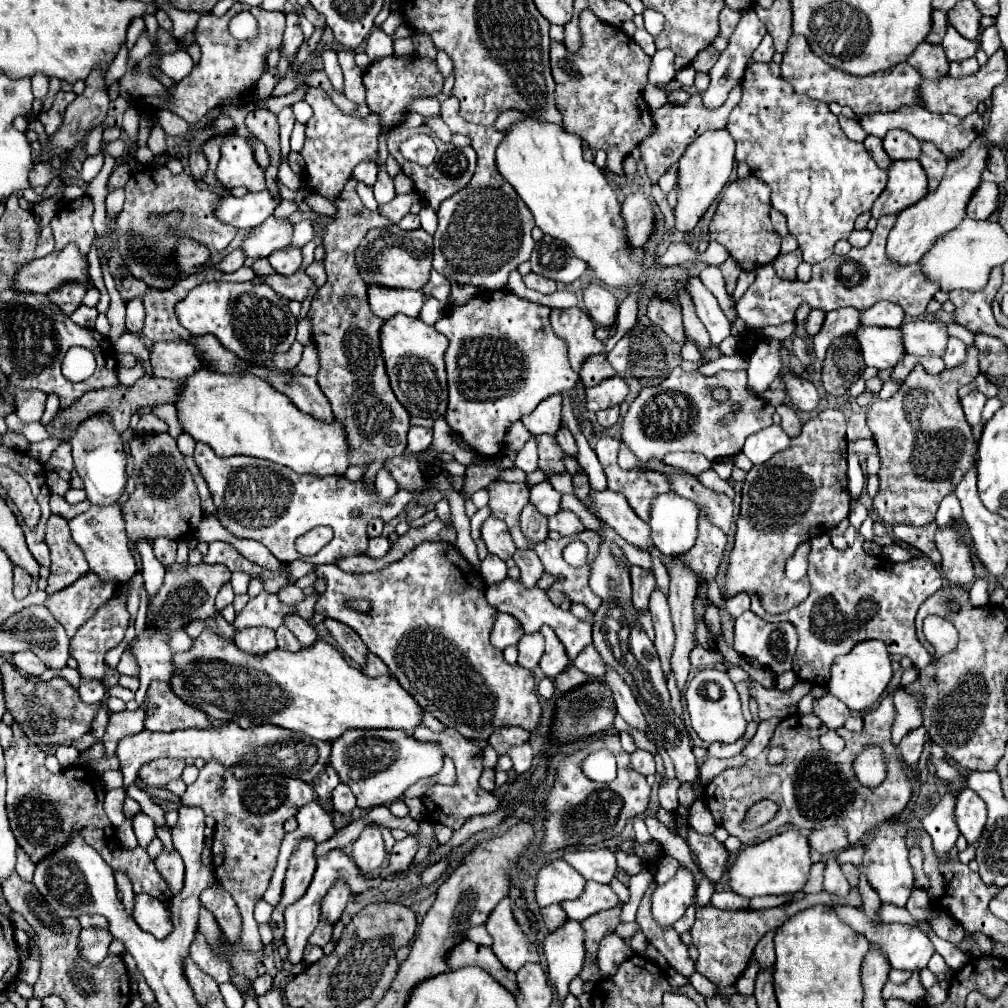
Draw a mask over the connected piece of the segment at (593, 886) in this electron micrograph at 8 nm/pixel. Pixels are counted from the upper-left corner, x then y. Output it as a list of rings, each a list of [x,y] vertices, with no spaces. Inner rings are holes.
[[[588,882],[584,894],[578,900],[570,900],[564,902],[562,908],[566,910],[570,920],[586,920],[588,916],[600,912],[600,910],[610,910],[616,908],[620,904],[618,896],[612,892],[610,886],[598,884],[598,882]]]

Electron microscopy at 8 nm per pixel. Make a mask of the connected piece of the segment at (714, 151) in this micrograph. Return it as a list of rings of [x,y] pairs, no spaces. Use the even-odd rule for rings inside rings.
[[[728,130],[704,132],[698,140],[694,140],[682,158],[678,160],[678,202],[674,208],[676,214],[676,230],[692,232],[700,218],[706,214],[714,198],[726,186],[734,168],[734,140]]]

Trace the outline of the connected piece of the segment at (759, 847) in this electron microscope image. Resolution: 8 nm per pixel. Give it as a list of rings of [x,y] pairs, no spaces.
[[[786,830],[760,844],[744,846],[728,870],[728,884],[732,892],[744,898],[768,896],[768,894],[790,894],[790,892],[802,890],[802,886],[808,880],[810,866],[812,866],[812,860],[810,860],[808,838],[798,830]]]

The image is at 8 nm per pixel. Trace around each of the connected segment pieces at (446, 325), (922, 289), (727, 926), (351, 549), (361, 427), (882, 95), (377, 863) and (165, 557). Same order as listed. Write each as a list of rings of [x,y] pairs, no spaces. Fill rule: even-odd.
[[[484,290],[464,306],[454,306],[452,312],[436,322],[436,330],[450,340],[446,350],[450,402],[444,418],[448,426],[482,458],[498,456],[504,448],[508,428],[522,416],[534,412],[536,404],[552,394],[570,392],[580,380],[580,376],[570,368],[568,346],[552,332],[550,308],[522,300],[508,290]]]
[[[894,214],[880,218],[878,228],[872,232],[872,240],[868,246],[852,248],[846,256],[832,254],[828,260],[812,266],[812,278],[808,282],[782,280],[780,276],[774,274],[774,268],[770,264],[764,268],[758,268],[756,280],[752,282],[748,292],[742,296],[742,300],[736,302],[738,316],[750,328],[766,328],[766,326],[792,322],[794,312],[802,302],[808,302],[810,308],[820,308],[824,312],[830,312],[844,306],[866,310],[880,300],[888,300],[902,306],[906,316],[912,316],[912,318],[922,316],[926,312],[928,302],[934,298],[934,294],[940,288],[924,280],[924,272],[920,272],[920,262],[908,264],[908,266],[890,264],[886,256],[886,238],[894,224],[896,224]]]
[[[852,888],[846,898],[838,898],[838,896],[832,896],[830,892],[820,890],[818,894],[806,894],[802,900],[794,900],[790,904],[770,908],[770,910],[760,910],[760,912],[758,910],[718,910],[714,906],[696,908],[696,922],[690,930],[692,944],[700,952],[696,970],[700,974],[704,974],[716,986],[732,986],[742,976],[742,972],[746,970],[746,966],[752,958],[752,952],[754,952],[756,944],[760,942],[760,938],[766,932],[776,930],[778,926],[782,926],[796,912],[806,910],[808,906],[814,906],[814,904],[860,908],[860,892],[856,892],[856,888]]]
[[[196,442],[194,460],[208,482],[220,524],[238,538],[252,538],[256,542],[262,542],[280,562],[302,560],[312,564],[334,564],[340,556],[366,554],[368,522],[372,518],[390,522],[414,498],[412,492],[398,488],[394,498],[384,502],[378,498],[376,490],[368,492],[362,478],[356,482],[350,482],[346,476],[316,478],[310,474],[296,474],[286,466],[258,458],[218,458],[204,442]],[[352,510],[360,510],[362,518],[352,518]],[[316,526],[334,528],[334,542],[324,546],[316,556],[298,554],[294,546],[296,538]]]
[[[354,178],[348,180],[334,206],[338,210],[336,218],[320,216],[320,222],[326,224],[322,242],[326,246],[328,282],[314,296],[308,318],[312,322],[312,342],[320,356],[318,386],[330,400],[334,416],[348,432],[350,464],[364,464],[378,458],[400,456],[406,450],[406,434],[410,428],[410,414],[396,400],[384,368],[384,358],[380,356],[380,328],[384,320],[372,316],[372,310],[368,310],[368,288],[354,260],[354,252],[368,230],[376,226],[388,228],[392,220],[380,216],[378,210],[370,212],[364,208]]]
[[[792,34],[788,40],[788,52],[784,54],[784,60],[780,64],[782,78],[792,84],[792,88],[798,94],[806,94],[814,100],[820,100],[824,104],[838,102],[840,106],[850,106],[856,114],[856,118],[872,112],[896,112],[900,106],[924,106],[920,100],[918,88],[922,84],[920,72],[912,68],[910,64],[898,64],[890,70],[868,74],[868,76],[854,76],[842,70],[836,70],[834,66],[826,64],[822,58],[818,58],[804,36]]]
[[[364,828],[360,838],[352,844],[352,858],[362,874],[372,874],[378,870],[386,858],[384,840],[378,828]]]
[[[156,538],[152,542],[152,548],[154,548],[154,556],[166,566],[166,570],[170,568],[170,564],[176,562],[176,540]]]

